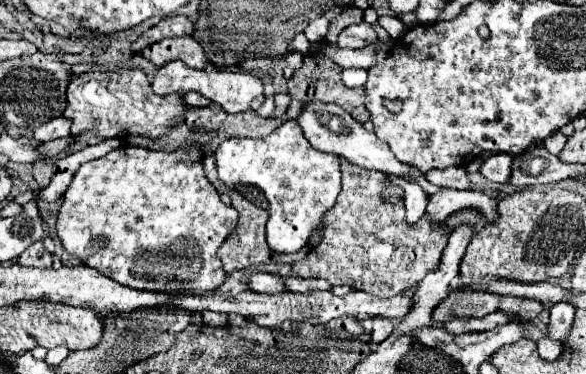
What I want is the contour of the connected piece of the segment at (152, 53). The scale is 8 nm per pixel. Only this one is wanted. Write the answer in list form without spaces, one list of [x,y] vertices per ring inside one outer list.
[[[183,35],[179,39],[161,39],[145,47],[143,55],[157,67],[165,65],[171,59],[181,59],[193,69],[209,69],[209,71],[219,69],[207,59],[207,51],[201,49],[201,43],[195,43],[195,39],[189,35]]]

